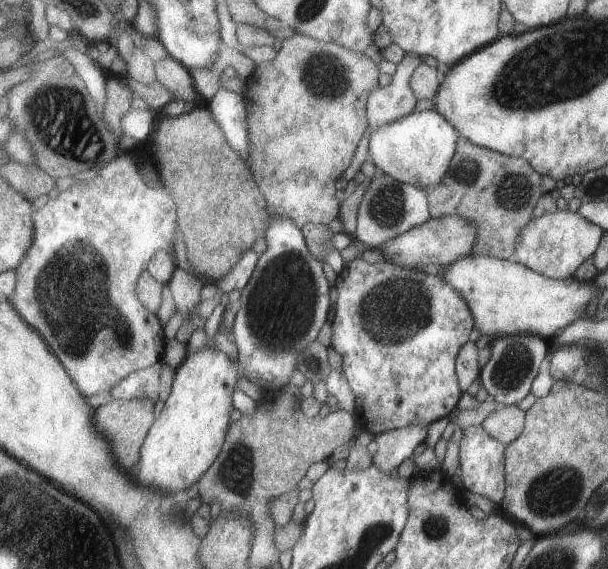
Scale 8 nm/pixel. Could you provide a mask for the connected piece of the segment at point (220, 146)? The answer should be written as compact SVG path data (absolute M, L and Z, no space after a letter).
M195 107L181 117L162 115L159 129L153 134L157 164L164 183L174 186L176 202L181 213L181 228L187 240L188 258L205 284L218 284L231 275L239 259L255 247L259 239L265 239L273 221L267 196L264 194L252 166L235 151L223 126L210 108Z

